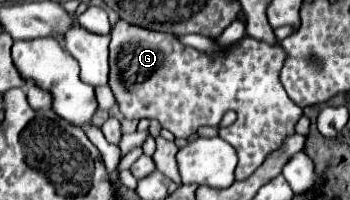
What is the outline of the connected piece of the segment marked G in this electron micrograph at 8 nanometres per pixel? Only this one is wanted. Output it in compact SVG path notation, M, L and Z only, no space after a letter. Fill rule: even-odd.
M119 19L111 27L109 45L109 87L117 99L121 113L127 119L157 119L163 129L169 129L175 137L193 137L199 127L219 127L227 111L235 111L237 119L229 127L219 127L219 137L227 141L239 157L235 179L247 179L273 151L283 147L287 137L295 135L295 125L303 117L303 109L289 99L287 91L279 81L279 73L287 61L285 49L257 41L253 37L243 37L225 57L211 59L201 51L183 45L175 35L151 31L145 27L131 25Z

